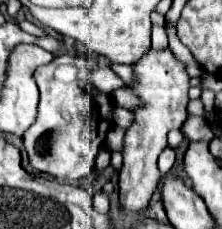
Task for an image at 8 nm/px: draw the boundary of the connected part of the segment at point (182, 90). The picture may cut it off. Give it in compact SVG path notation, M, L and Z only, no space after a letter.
M150 48L148 54L140 58L140 62L132 64L132 70L134 70L134 82L128 88L140 98L140 108L132 112L134 122L126 128L124 134L124 148L122 148L124 162L118 172L118 188L124 210L142 212L148 206L160 182L156 160L158 154L168 146L166 134L172 128L180 128L188 118L186 104L188 104L190 76L186 74L186 66L170 52L170 48L162 48L162 50Z

